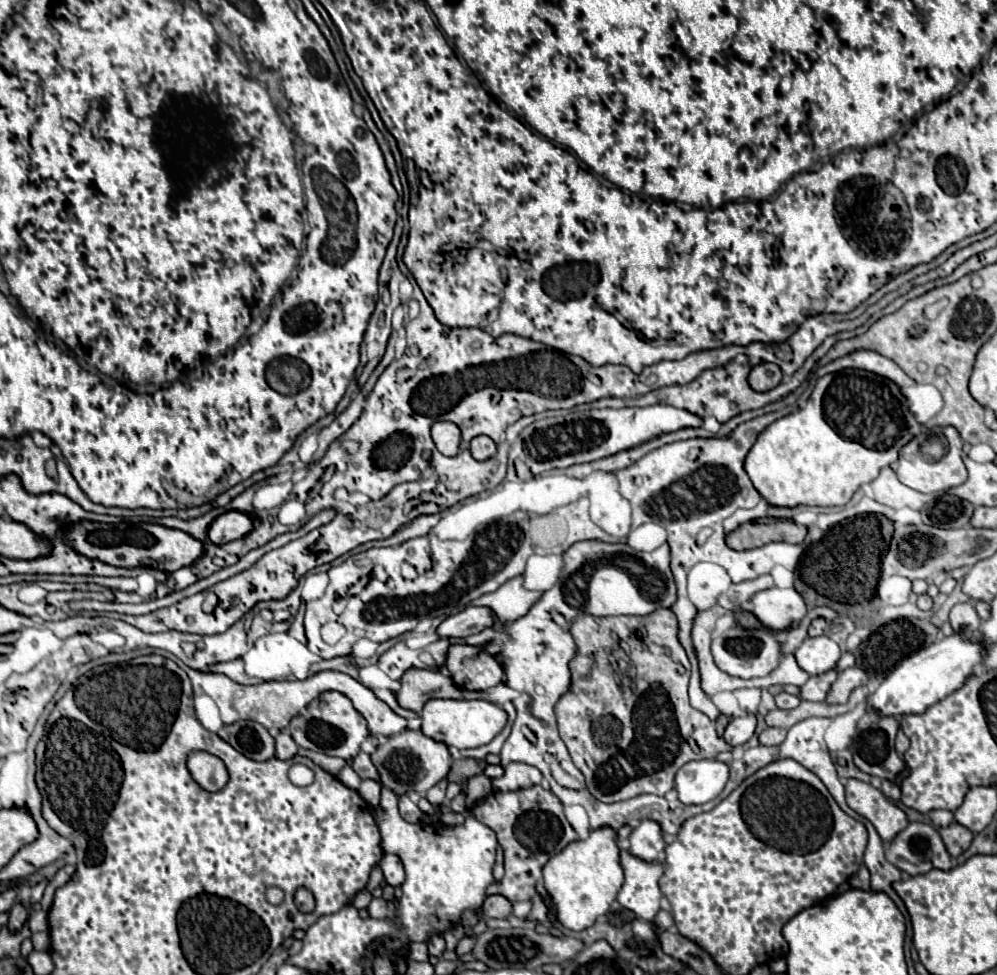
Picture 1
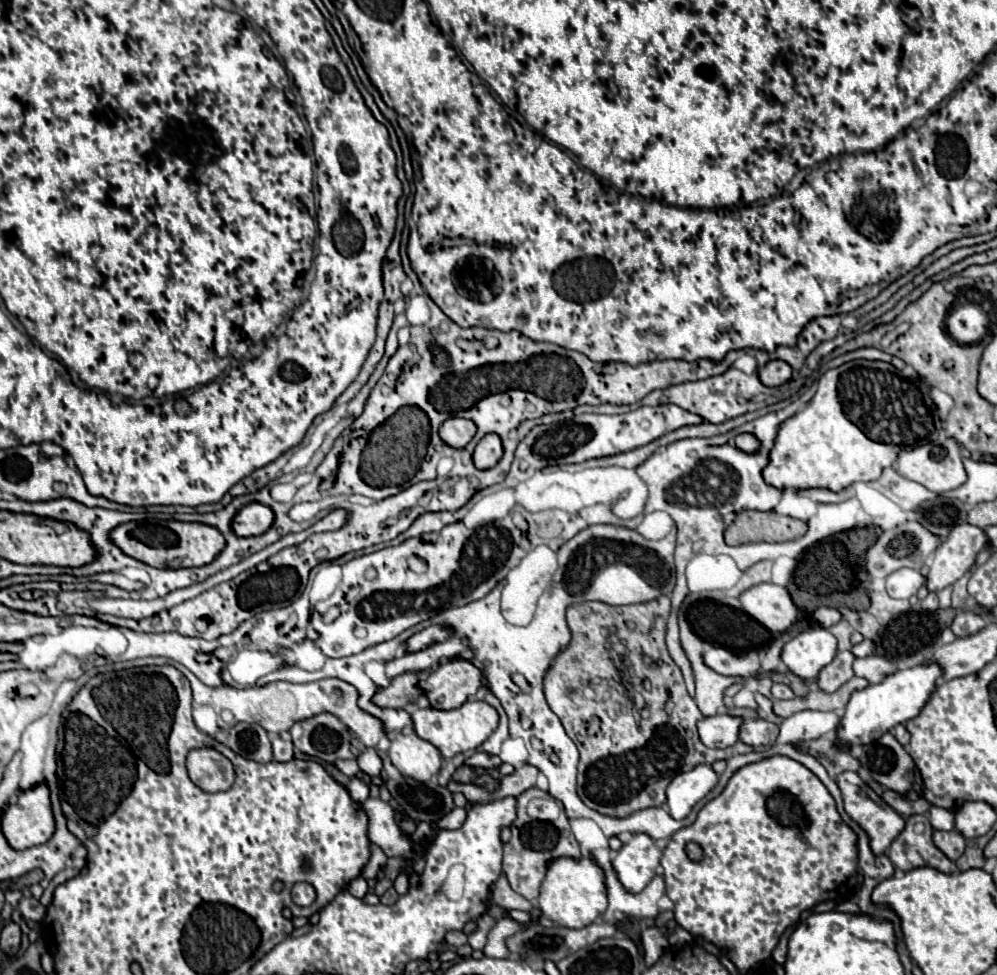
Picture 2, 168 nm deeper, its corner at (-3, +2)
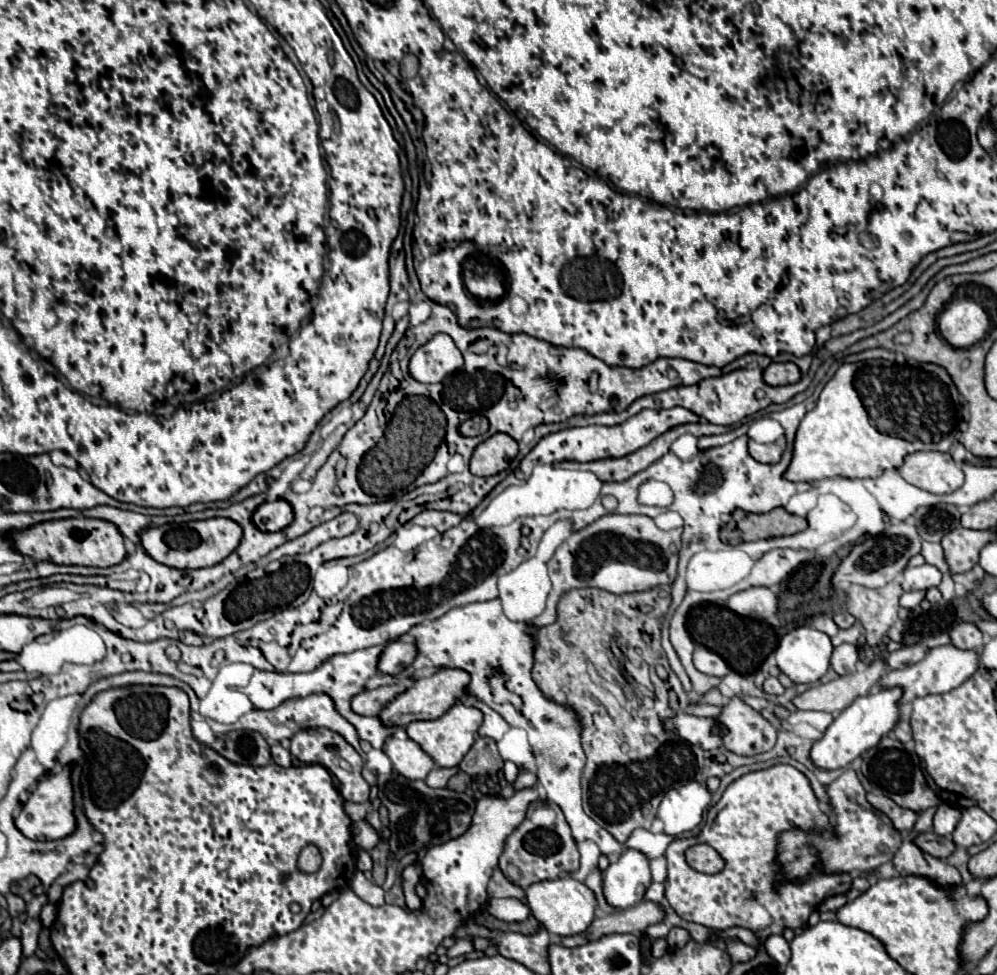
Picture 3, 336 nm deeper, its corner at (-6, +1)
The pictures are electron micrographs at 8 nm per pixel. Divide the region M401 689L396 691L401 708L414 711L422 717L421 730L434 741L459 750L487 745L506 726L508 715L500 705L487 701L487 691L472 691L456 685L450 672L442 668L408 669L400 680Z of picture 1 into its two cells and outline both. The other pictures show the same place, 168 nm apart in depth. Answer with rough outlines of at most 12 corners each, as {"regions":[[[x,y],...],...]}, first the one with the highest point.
{"regions":[[[442,668],[408,669],[396,691],[401,708],[421,714],[431,699],[487,700],[456,685]],[[431,699],[421,730],[459,750],[487,745],[508,715],[491,701]]]}

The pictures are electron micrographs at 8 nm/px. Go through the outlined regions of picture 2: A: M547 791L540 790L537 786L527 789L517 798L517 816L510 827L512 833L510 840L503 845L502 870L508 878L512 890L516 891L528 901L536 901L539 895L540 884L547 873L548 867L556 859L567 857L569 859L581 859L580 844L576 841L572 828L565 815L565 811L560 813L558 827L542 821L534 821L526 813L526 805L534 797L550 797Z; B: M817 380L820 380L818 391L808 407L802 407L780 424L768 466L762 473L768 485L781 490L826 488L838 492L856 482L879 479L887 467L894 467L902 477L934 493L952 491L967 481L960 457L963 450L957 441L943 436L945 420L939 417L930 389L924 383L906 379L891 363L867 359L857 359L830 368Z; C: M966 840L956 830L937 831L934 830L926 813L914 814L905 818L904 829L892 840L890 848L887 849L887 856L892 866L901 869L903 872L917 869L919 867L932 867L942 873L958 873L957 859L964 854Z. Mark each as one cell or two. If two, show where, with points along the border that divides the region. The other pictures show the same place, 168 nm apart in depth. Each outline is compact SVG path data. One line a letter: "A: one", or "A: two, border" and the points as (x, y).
A: one
B: two, border (943, 436), (935, 441), (923, 442), (903, 449), (897, 455), (894, 466)
C: two, border (935, 830), (931, 834), (932, 841), (949, 858), (955, 861)

